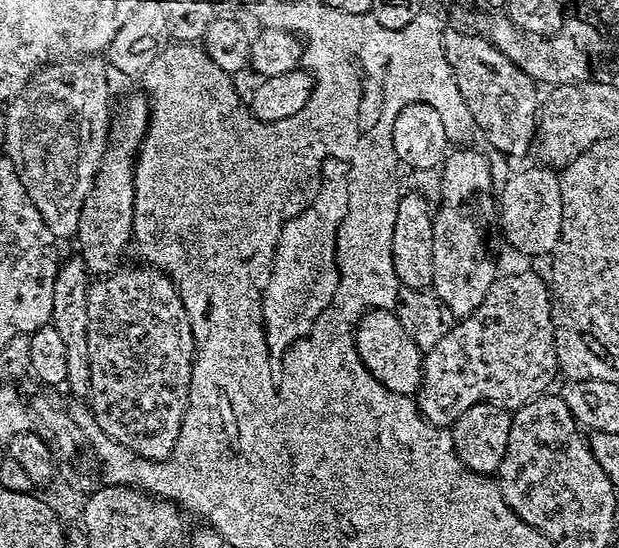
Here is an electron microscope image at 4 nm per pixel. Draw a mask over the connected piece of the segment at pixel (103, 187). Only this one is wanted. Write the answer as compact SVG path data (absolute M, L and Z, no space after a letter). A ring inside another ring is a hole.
M144 92L133 93L121 106L112 110L109 118L109 139L105 142L105 154L101 157L99 179L93 180L91 195L83 203L75 234L76 252L85 268L93 275L113 272L122 264L121 256L133 241L133 166L137 153L149 129L149 98Z

